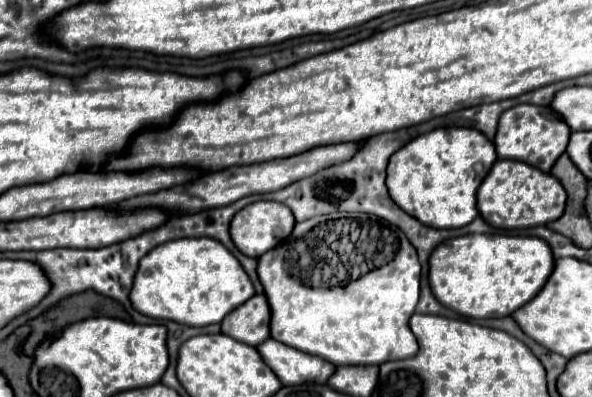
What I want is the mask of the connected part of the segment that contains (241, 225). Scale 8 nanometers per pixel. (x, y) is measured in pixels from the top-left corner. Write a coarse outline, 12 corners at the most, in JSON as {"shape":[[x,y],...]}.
{"shape":[[276,201],[246,205],[230,237],[248,257],[278,245],[296,223]]}

